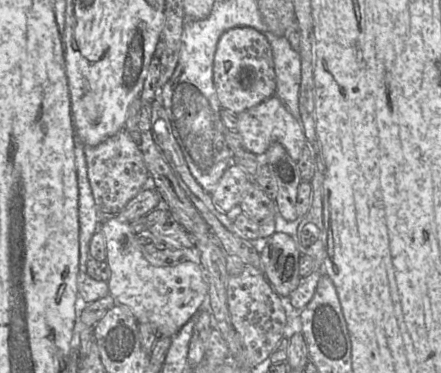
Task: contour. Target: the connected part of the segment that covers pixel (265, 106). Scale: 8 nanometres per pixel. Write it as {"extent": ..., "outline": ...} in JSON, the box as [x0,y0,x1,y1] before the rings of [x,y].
{"extent":[237,95,306,160],"outline":[[[273,95],[262,103],[237,114],[237,116],[237,131],[241,135],[247,151],[255,155],[263,155],[272,143],[278,142],[293,160],[299,160],[306,145],[303,128],[277,96]]]}

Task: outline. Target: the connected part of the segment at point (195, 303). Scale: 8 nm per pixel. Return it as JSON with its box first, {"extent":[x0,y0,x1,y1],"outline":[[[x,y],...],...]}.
{"extent":[99,217,208,338],"outline":[[[117,217],[102,219],[99,230],[105,238],[106,262],[110,269],[110,278],[107,281],[109,294],[113,296],[116,304],[125,307],[138,323],[151,323],[156,327],[158,336],[172,338],[202,307],[207,305],[208,286],[200,265],[191,261],[166,267],[150,264],[142,254],[130,222],[119,221]]]}

